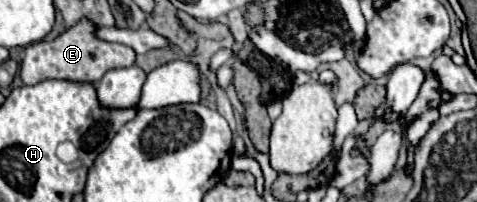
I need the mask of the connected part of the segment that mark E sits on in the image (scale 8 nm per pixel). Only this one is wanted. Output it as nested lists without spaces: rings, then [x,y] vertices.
[[[79,22],[71,30],[65,30],[51,42],[39,42],[25,50],[25,58],[19,68],[19,76],[23,84],[39,84],[49,78],[57,80],[73,80],[73,82],[97,82],[111,68],[131,66],[135,62],[135,52],[123,44],[99,42],[93,34],[95,26],[91,22]]]

